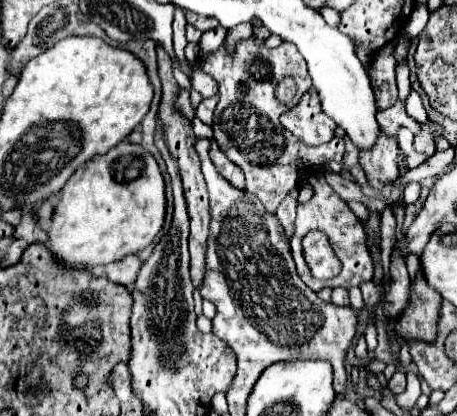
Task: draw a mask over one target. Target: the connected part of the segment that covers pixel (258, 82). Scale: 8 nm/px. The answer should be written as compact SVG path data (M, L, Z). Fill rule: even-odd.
M248 38L238 44L234 58L228 58L222 46L204 62L194 62L192 66L202 66L204 72L208 72L218 82L220 102L216 106L216 118L212 124L214 138L220 150L244 172L246 190L258 196L268 212L276 212L284 196L298 188L302 172L324 168L330 160L342 164L344 142L328 142L318 148L302 148L302 142L294 140L294 136L284 130L278 120L282 112L298 104L312 84L306 62L294 44L284 42L276 50L266 48L264 44L256 44L254 38ZM288 76L296 80L297 92L290 104L282 104L276 98L276 88L280 80ZM268 120L274 126L268 126Z

